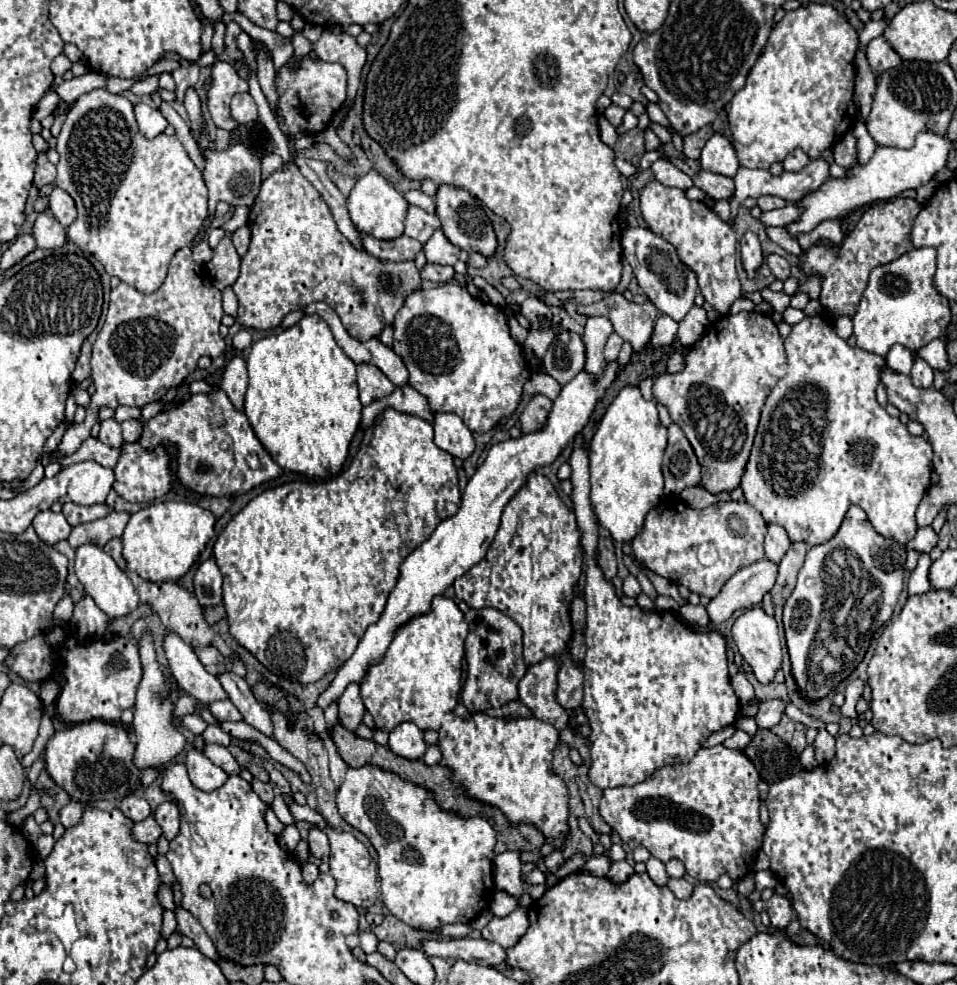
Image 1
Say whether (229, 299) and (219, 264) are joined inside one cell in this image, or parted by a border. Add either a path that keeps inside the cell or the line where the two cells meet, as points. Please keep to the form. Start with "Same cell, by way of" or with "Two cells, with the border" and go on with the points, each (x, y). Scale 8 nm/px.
Two cells, with the border (222, 291), (227, 286), (232, 287)

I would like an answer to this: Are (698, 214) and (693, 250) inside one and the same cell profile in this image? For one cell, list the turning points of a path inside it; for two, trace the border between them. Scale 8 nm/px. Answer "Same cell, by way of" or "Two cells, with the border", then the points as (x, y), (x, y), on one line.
Same cell, by way of (706, 246)

